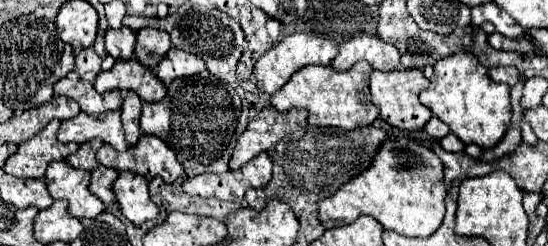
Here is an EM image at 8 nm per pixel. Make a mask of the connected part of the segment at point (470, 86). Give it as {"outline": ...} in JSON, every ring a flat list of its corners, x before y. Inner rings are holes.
{"outline":[[457,52,435,64,431,86,419,94,419,100,451,128,451,134,479,148,497,146,511,126,509,86,489,80,487,68,481,68,479,60,465,52]]}

